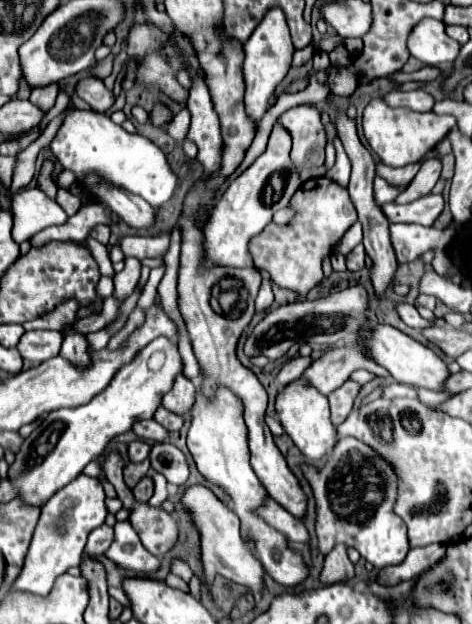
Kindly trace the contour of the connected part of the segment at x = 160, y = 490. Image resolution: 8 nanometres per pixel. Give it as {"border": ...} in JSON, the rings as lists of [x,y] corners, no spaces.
{"border":[[[154,471],[150,477],[154,481],[154,495],[150,497],[148,503],[150,505],[160,505],[168,497],[168,493],[166,493],[166,479],[162,475],[158,475],[158,471]]]}

